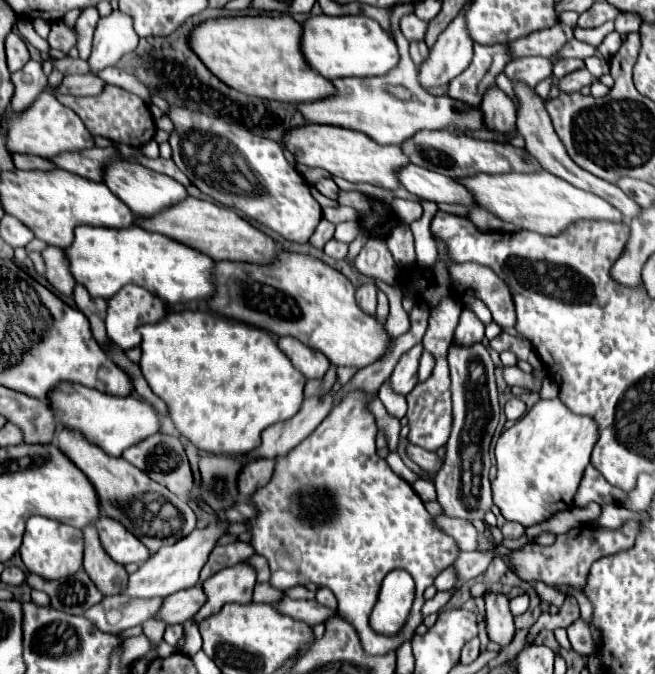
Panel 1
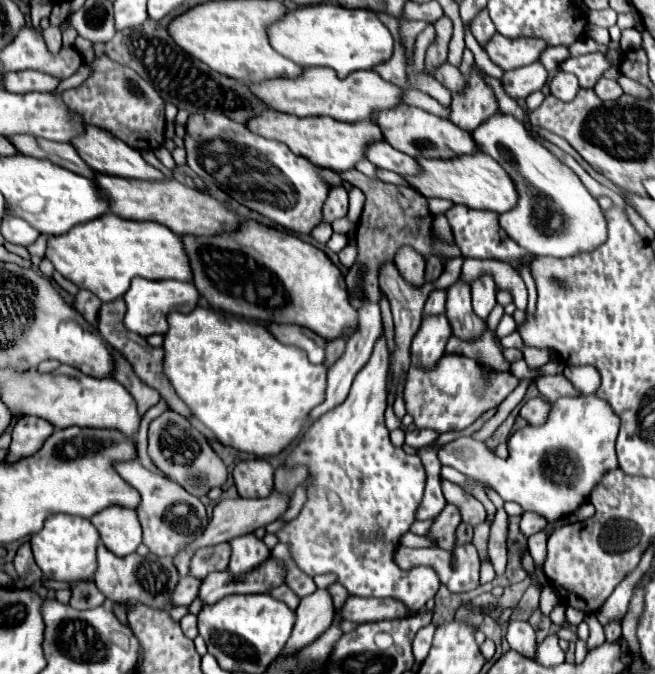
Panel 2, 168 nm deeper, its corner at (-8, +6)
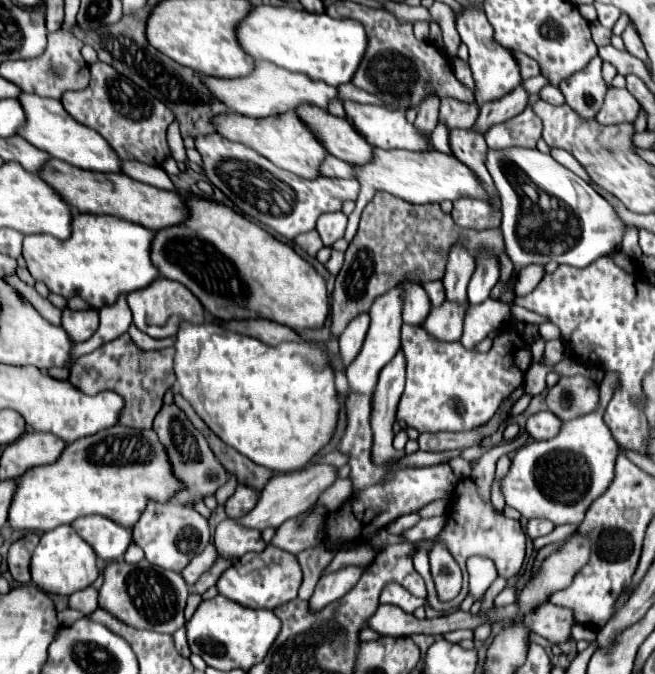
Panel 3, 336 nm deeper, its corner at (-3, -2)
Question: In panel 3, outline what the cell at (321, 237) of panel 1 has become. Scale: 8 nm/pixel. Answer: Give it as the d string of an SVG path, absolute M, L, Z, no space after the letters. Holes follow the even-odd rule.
M311 230L311 232L305 232L305 234L299 234L295 238L295 244L301 246L309 256L315 256L321 248L323 248L323 240L321 236L317 234L317 230Z

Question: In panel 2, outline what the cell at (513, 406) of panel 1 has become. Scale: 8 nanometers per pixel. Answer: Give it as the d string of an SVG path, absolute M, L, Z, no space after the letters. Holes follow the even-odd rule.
M532 398L532 400L528 400L522 406L520 416L528 424L544 424L544 420L548 418L548 408L550 408L550 402L548 400L544 400L544 398Z

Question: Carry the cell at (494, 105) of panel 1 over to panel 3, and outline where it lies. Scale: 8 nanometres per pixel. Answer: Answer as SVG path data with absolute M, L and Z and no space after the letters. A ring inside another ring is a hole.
M537 148L487 150L485 166L501 196L505 250L515 270L527 264L567 264L585 268L599 256L621 250L623 222L611 204L585 180Z

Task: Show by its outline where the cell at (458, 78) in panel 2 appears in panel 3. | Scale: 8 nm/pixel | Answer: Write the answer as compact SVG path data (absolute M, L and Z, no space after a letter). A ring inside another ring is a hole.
M441 98L439 120L447 124L447 128L471 128L477 122L479 106L475 102L467 104L457 98Z

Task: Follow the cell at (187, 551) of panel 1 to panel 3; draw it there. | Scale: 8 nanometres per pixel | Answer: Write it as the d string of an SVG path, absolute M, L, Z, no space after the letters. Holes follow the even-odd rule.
M309 464L307 468L299 470L299 472L291 472L291 474L277 474L273 476L261 496L259 496L259 502L257 506L247 512L245 516L237 518L235 522L245 526L245 528L253 528L253 530L265 530L265 528L279 528L285 520L289 518L295 518L299 516L301 512L309 510L315 500L319 498L319 494L329 488L331 484L335 482L335 468L333 466L319 466L319 464Z

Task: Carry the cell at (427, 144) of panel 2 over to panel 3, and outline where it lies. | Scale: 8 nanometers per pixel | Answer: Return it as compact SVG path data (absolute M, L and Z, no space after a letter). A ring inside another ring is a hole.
M347 100L347 104L343 104L343 106L345 106L345 112L347 112L347 120L375 148L411 150L411 152L433 150L431 136L421 132L419 128L415 128L415 124L411 124L405 118L405 112L401 112L401 110L389 110L387 106L373 106L373 104L357 104L357 102L351 102L351 100Z

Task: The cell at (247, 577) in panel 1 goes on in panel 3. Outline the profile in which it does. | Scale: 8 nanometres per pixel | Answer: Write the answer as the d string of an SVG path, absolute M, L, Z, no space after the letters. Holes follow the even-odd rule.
M223 520L217 526L215 538L213 538L219 556L225 560L239 560L247 552L263 552L267 544L261 538L261 532L255 532L251 528L239 528L233 520Z

